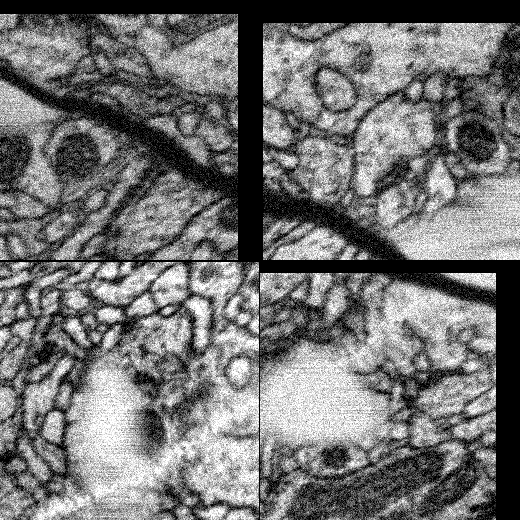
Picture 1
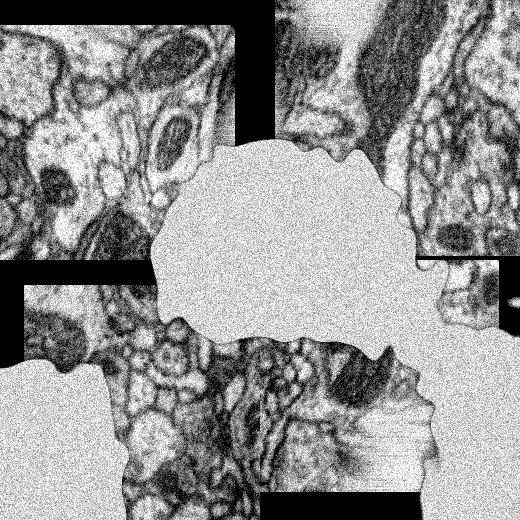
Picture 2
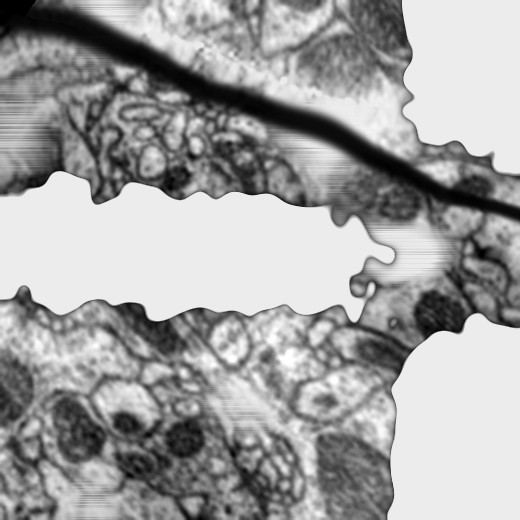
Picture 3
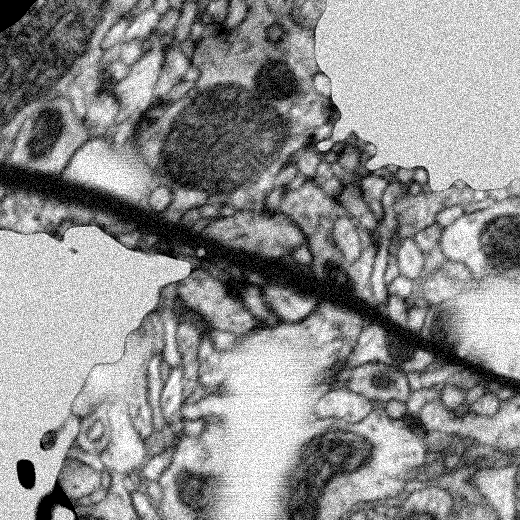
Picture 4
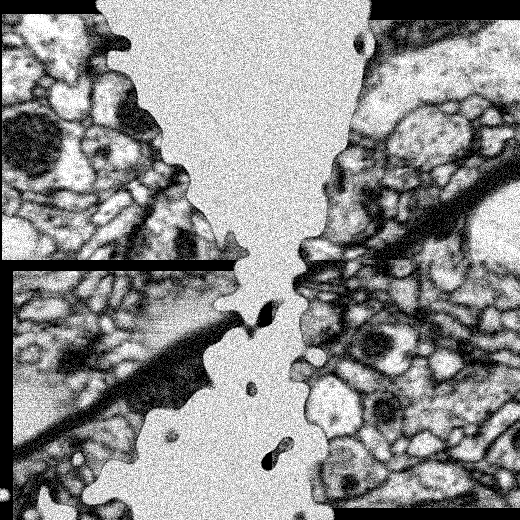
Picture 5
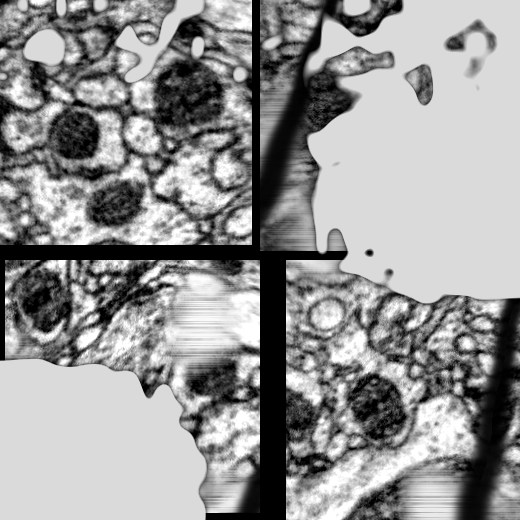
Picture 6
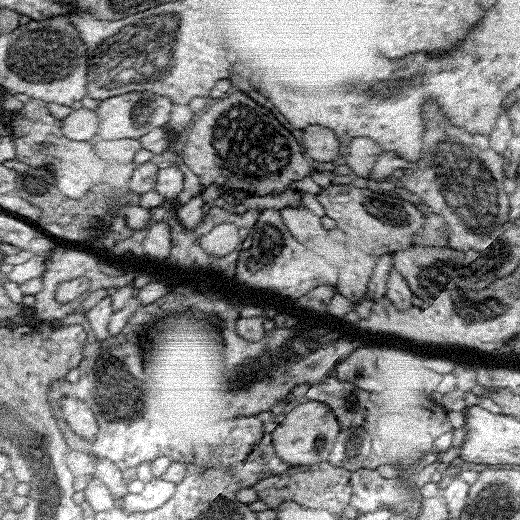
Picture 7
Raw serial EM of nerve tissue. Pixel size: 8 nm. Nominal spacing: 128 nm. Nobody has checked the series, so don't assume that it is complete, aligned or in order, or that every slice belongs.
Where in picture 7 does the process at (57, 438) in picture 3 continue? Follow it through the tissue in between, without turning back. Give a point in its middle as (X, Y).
(328, 487)

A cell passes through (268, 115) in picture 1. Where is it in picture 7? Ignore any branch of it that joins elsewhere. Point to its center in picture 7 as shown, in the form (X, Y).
(320, 144)

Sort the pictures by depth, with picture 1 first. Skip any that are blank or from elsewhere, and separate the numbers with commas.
1, 5, 4, 6, 7, 2, 3

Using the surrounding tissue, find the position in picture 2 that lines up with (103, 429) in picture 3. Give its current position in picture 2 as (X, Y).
(478, 267)

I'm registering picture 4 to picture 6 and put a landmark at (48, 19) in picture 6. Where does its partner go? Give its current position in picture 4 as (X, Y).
(376, 260)

